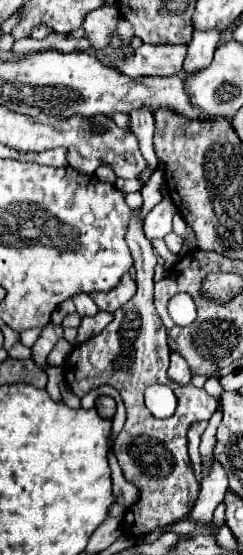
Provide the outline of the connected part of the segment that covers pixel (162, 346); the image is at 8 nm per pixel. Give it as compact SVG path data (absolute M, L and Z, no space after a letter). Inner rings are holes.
M140 209L134 211L126 235L128 247L134 257L138 291L122 309L114 311L114 321L102 333L74 347L74 351L64 363L64 377L76 397L82 399L92 389L110 385L120 393L126 405L126 423L116 439L114 453L118 457L126 481L136 485L140 491L140 501L134 503L124 515L124 529L136 537L146 535L156 527L170 525L176 519L182 519L186 513L190 513L200 493L200 483L194 475L194 469L190 467L190 457L186 451L186 431L192 423L210 419L218 403L204 389L192 385L178 385L166 373L170 365L168 335L166 329L162 329L162 321L152 301L152 277L156 255L152 243L146 241L142 223L138 221L138 211ZM154 383L168 385L178 397L178 409L170 417L170 421L158 421L144 405L144 389Z

